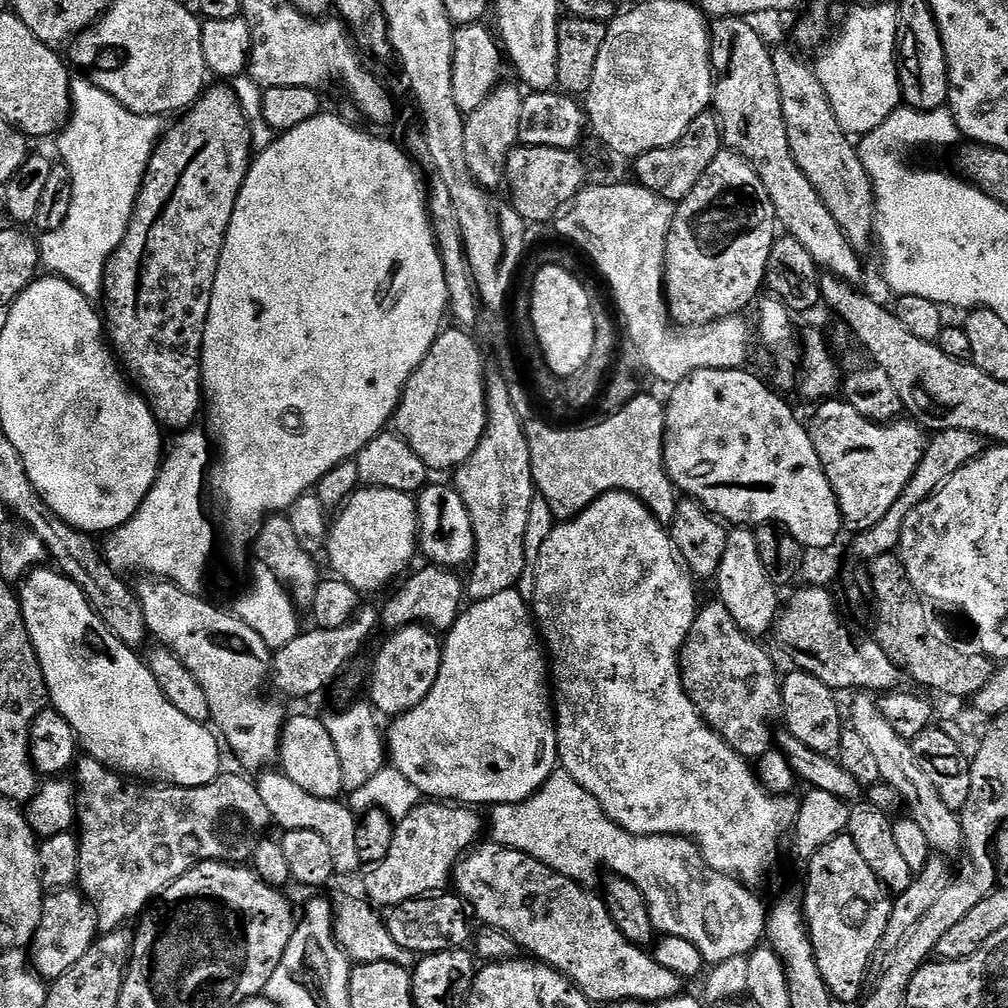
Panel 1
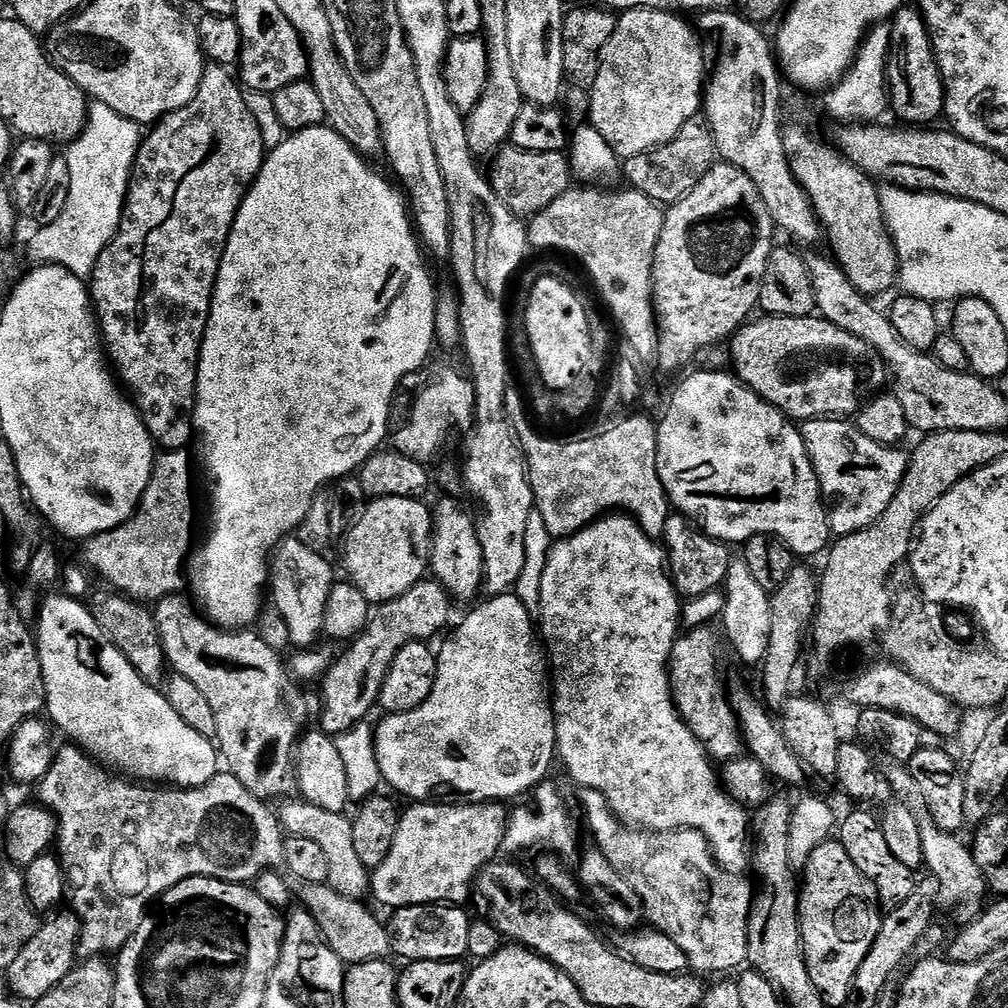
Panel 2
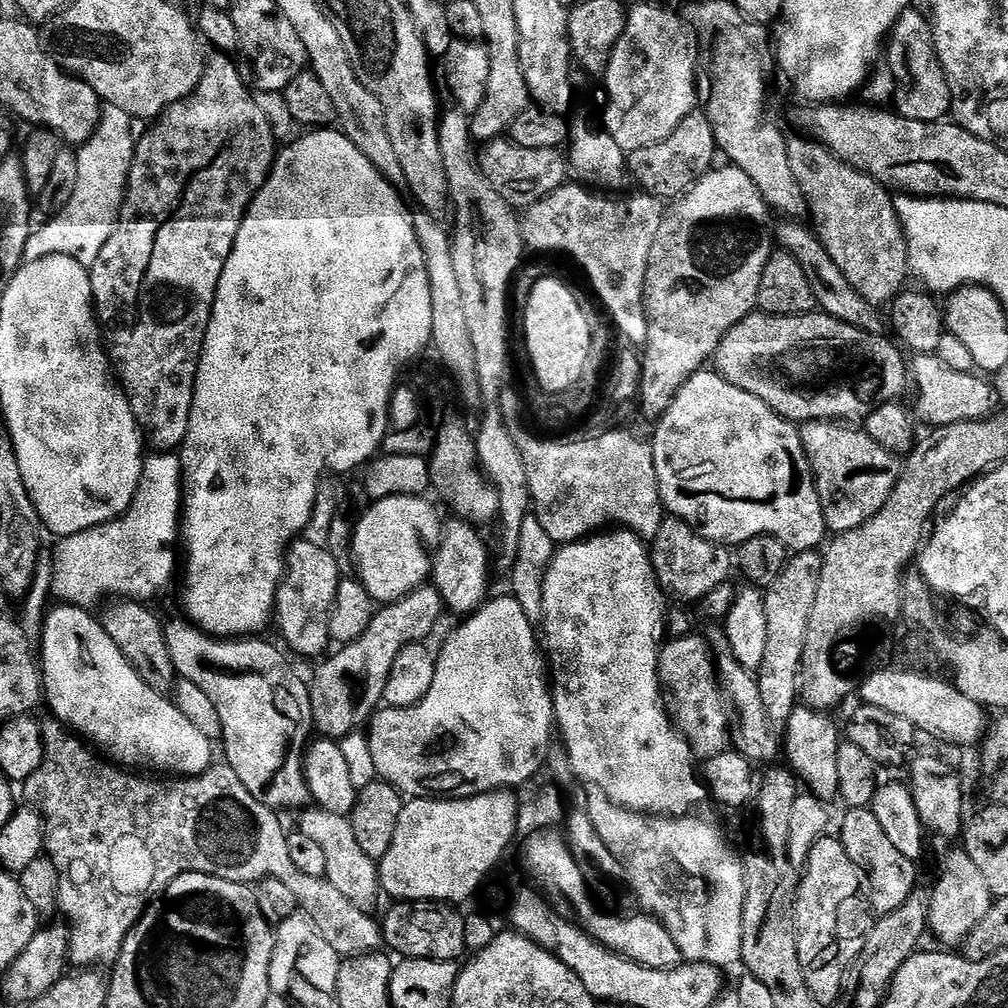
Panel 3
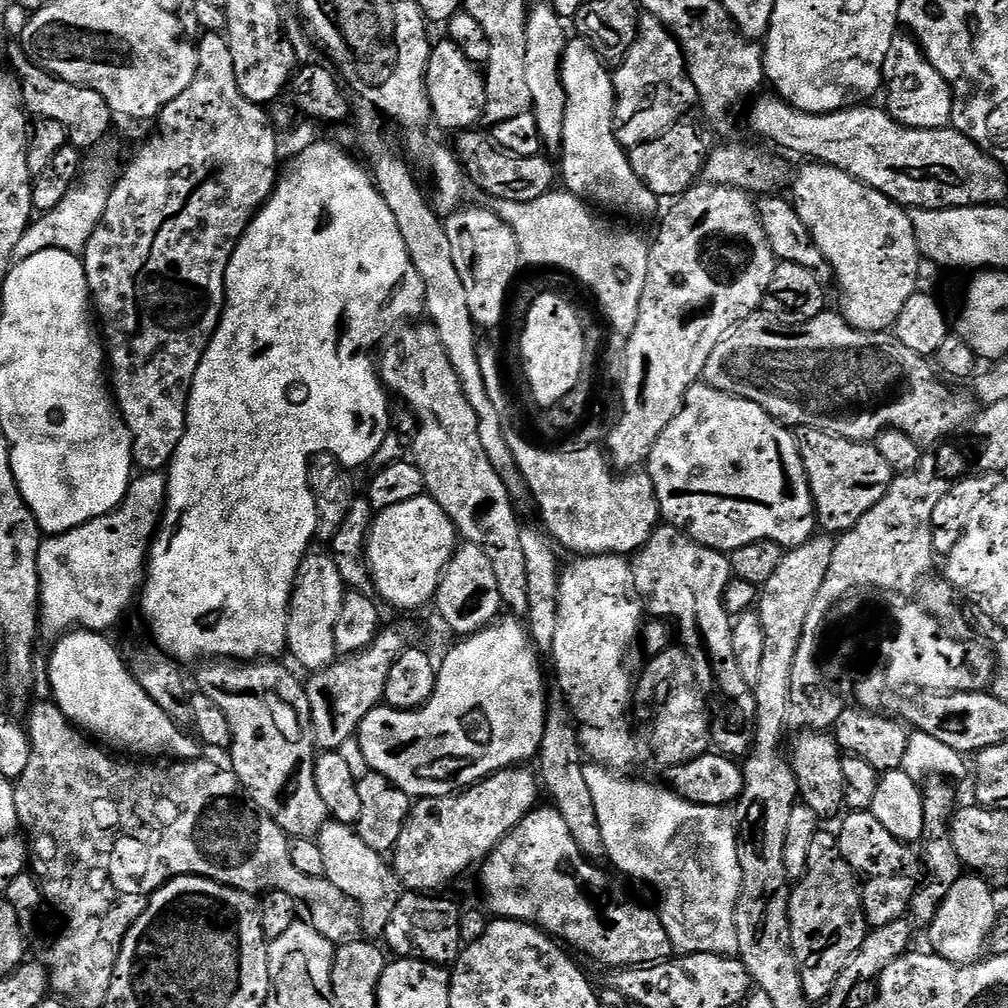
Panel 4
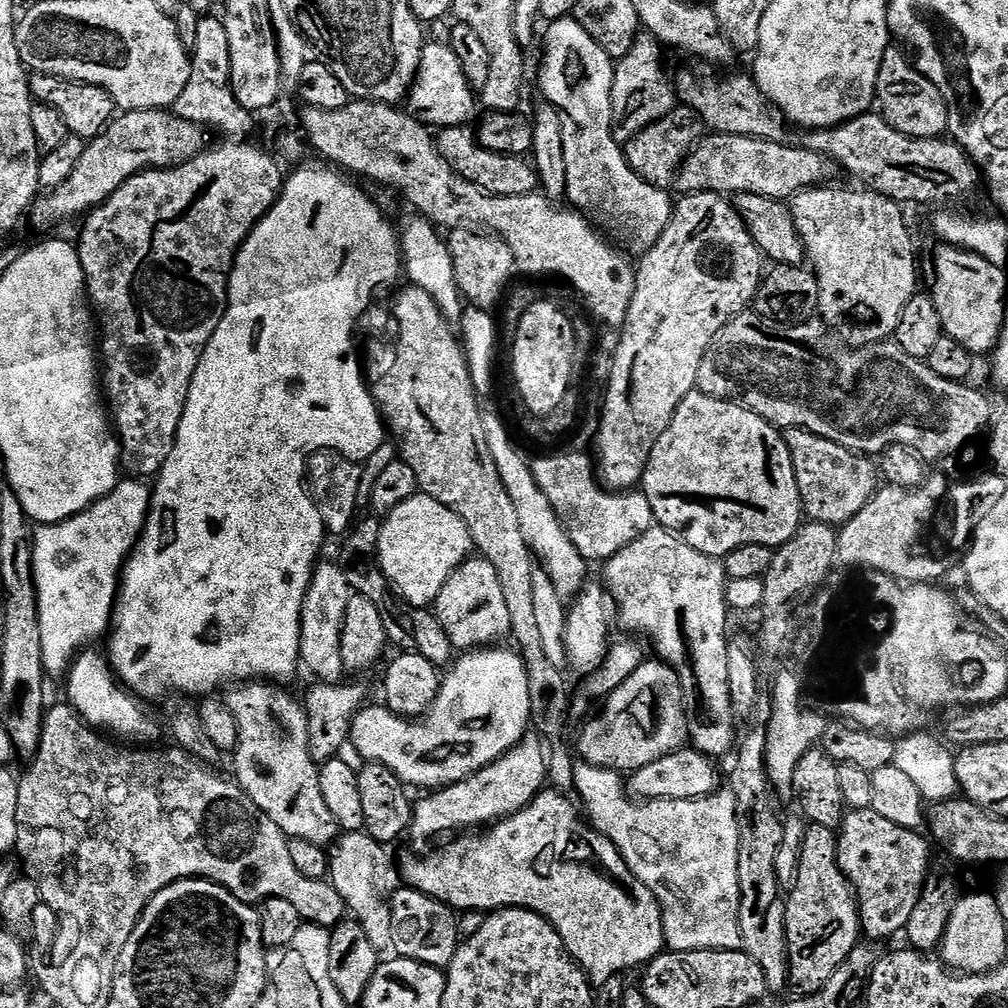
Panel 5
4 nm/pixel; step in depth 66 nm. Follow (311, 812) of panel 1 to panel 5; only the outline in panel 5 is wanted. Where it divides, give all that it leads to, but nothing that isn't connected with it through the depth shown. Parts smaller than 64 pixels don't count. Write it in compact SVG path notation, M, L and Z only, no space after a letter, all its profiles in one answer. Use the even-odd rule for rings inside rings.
M363 830L343 833L330 852L330 882L344 900L345 909L350 913L351 919L362 926L370 946L377 950L388 950L392 947L390 906L393 894L402 884L394 860L388 857L388 852L385 845L370 838Z

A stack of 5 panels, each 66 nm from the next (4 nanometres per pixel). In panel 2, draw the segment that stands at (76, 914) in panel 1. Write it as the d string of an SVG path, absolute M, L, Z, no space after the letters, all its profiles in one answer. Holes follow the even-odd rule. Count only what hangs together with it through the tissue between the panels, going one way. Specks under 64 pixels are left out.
M60 910L45 920L48 921L45 924L43 921L37 927L30 942L26 942L26 946L18 954L18 958L14 958L6 973L6 979L13 988L11 991L24 1002L35 1002L50 994L50 990L54 990L54 986L58 986L58 982L62 982L62 978L66 978L66 974L70 974L78 963L80 920L76 913Z

